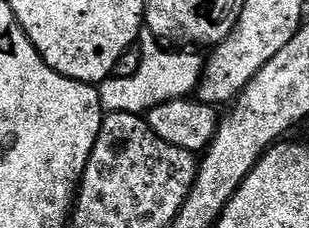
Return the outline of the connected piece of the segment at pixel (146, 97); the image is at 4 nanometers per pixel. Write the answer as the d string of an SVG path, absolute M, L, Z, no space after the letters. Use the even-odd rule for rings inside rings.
M149 32L138 35L136 43L142 51L140 68L136 68L136 76L106 78L97 87L102 101L102 109L106 114L145 115L152 108L177 98L190 98L193 90L202 85L204 58L198 54L177 54L177 49L163 48L158 39ZM162 49L162 50L161 50Z

